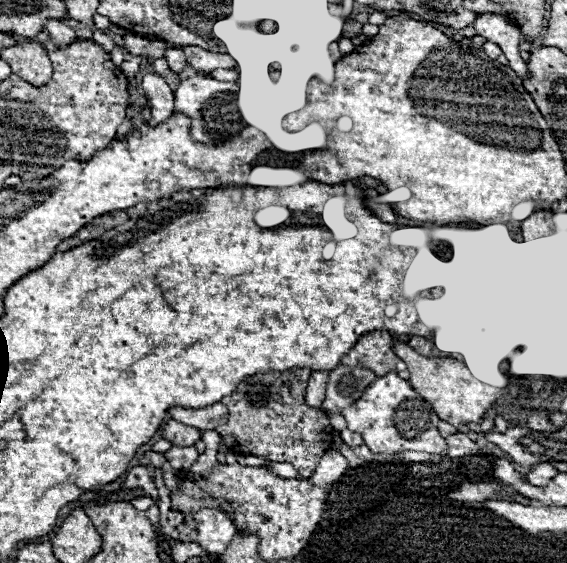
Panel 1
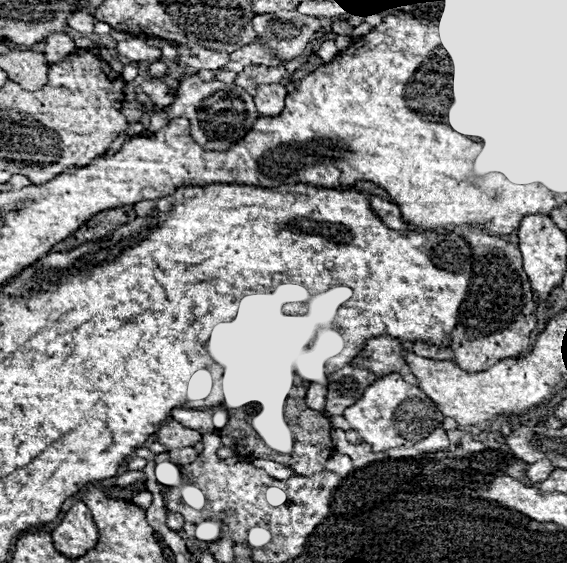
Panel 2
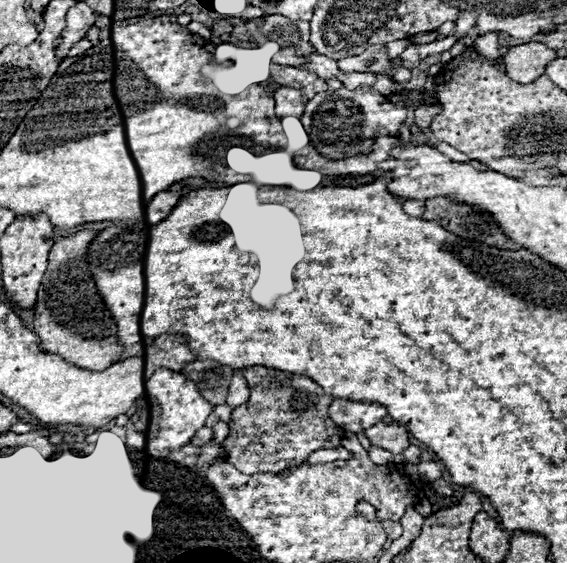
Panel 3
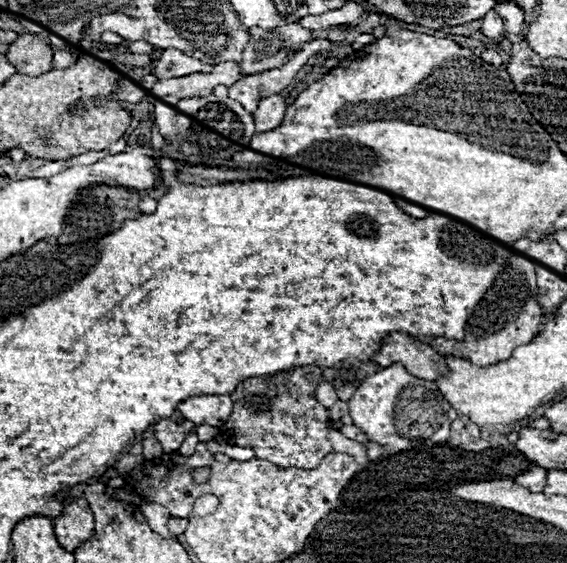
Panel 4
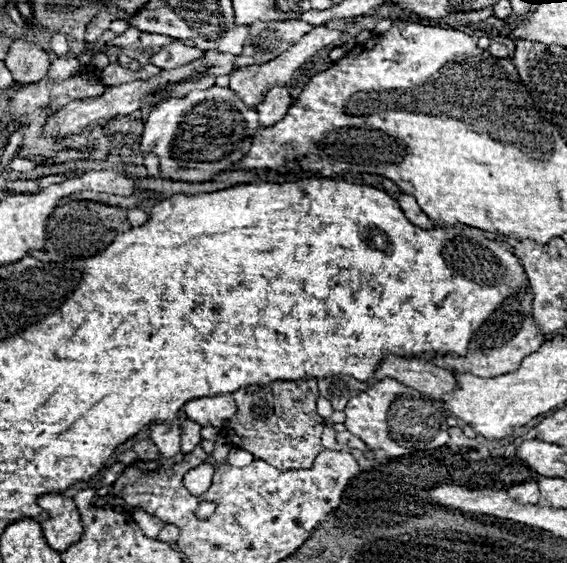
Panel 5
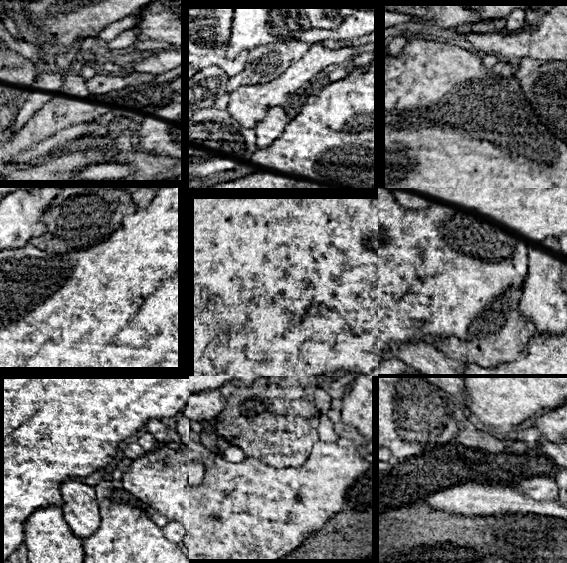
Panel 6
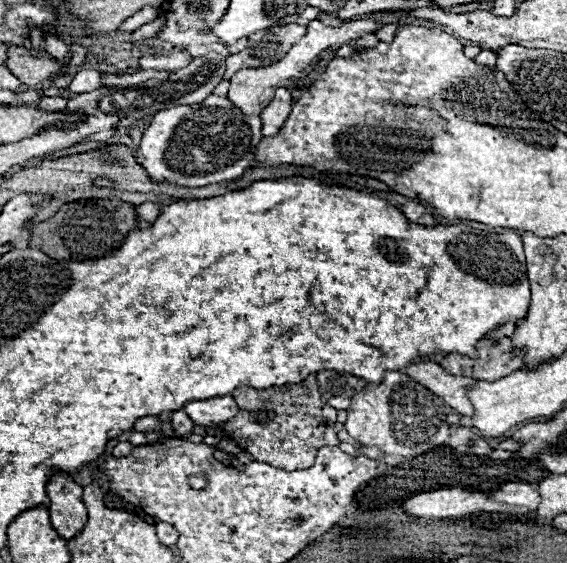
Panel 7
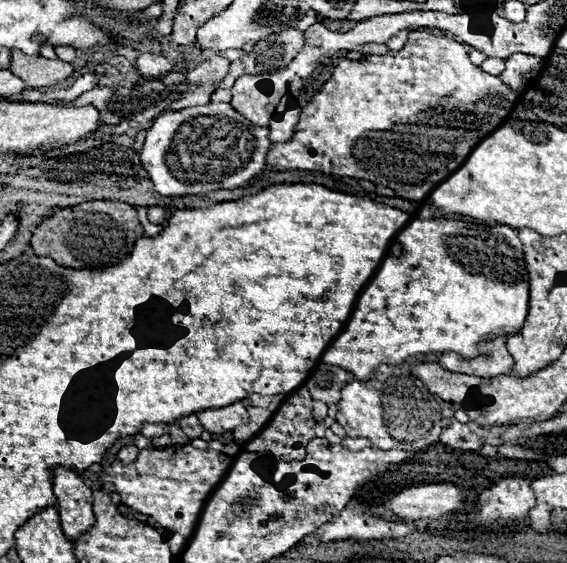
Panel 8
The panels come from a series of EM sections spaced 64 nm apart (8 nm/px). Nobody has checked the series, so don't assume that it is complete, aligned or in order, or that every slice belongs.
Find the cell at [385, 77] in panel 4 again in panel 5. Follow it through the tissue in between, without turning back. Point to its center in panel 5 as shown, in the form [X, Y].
[419, 107]

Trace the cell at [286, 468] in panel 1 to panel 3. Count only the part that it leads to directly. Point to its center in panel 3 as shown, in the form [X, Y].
[328, 455]

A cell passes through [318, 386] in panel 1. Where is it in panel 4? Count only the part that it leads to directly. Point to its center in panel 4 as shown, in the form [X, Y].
[326, 394]

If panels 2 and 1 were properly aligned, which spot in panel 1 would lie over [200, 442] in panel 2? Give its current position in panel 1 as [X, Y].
[200, 439]

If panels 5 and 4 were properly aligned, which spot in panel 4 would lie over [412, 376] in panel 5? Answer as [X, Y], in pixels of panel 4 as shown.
[417, 362]

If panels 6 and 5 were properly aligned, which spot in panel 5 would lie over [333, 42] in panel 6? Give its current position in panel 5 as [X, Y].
[332, 22]

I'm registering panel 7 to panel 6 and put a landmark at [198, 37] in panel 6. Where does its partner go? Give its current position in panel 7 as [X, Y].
[199, 20]

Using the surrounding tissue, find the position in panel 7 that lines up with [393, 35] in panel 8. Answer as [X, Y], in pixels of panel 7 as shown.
[387, 30]

